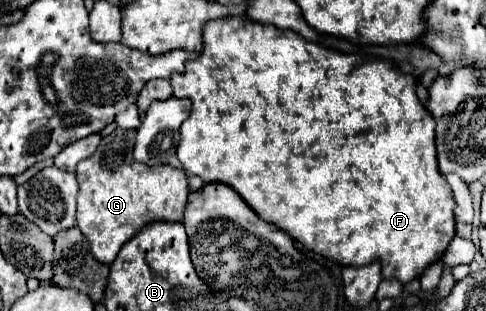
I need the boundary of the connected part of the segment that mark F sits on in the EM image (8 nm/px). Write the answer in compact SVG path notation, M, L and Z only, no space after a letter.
M228 18L210 20L208 24L204 24L202 54L196 60L188 60L182 74L174 72L170 78L174 96L192 100L192 112L180 128L180 144L176 150L182 168L188 174L204 178L204 182L224 182L228 186L234 186L234 190L246 200L248 206L252 206L252 210L262 220L280 226L280 230L288 232L296 242L300 242L308 250L328 256L338 264L362 266L370 264L372 260L380 260L384 278L396 278L402 284L410 282L412 278L420 278L432 262L438 262L444 256L454 236L456 200L452 196L450 184L438 168L434 142L436 122L416 96L416 78L412 74L398 70L390 58L342 54L332 48L324 48L320 44L302 40L292 30L278 30L274 26L252 22L250 18L242 18L244 26L238 24L236 30L224 32L224 22L228 22Z

